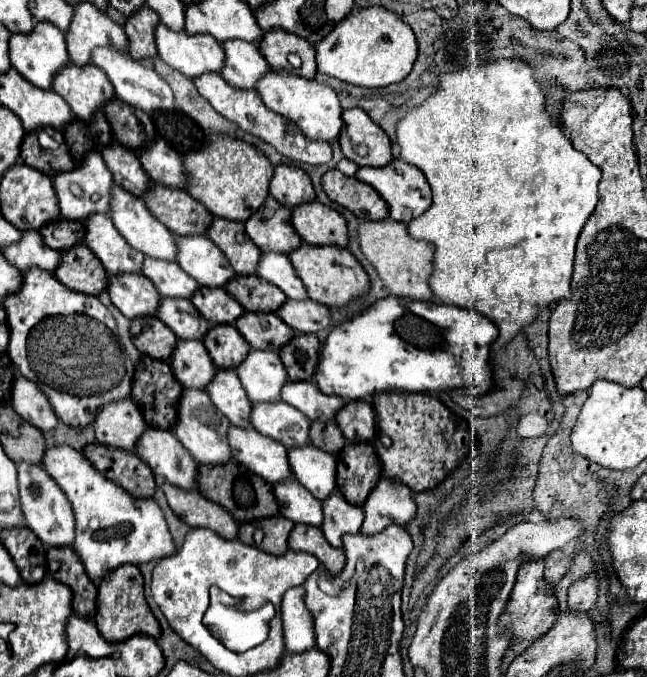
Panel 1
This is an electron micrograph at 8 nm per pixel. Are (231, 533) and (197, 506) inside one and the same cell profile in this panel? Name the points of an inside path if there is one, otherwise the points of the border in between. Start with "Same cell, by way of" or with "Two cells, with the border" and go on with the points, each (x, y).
Same cell, by way of (214, 517)

